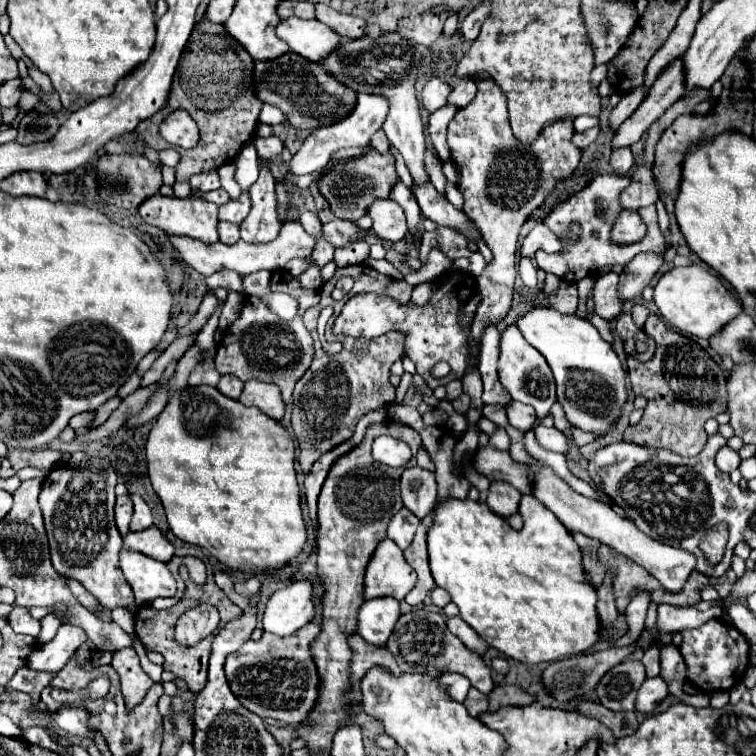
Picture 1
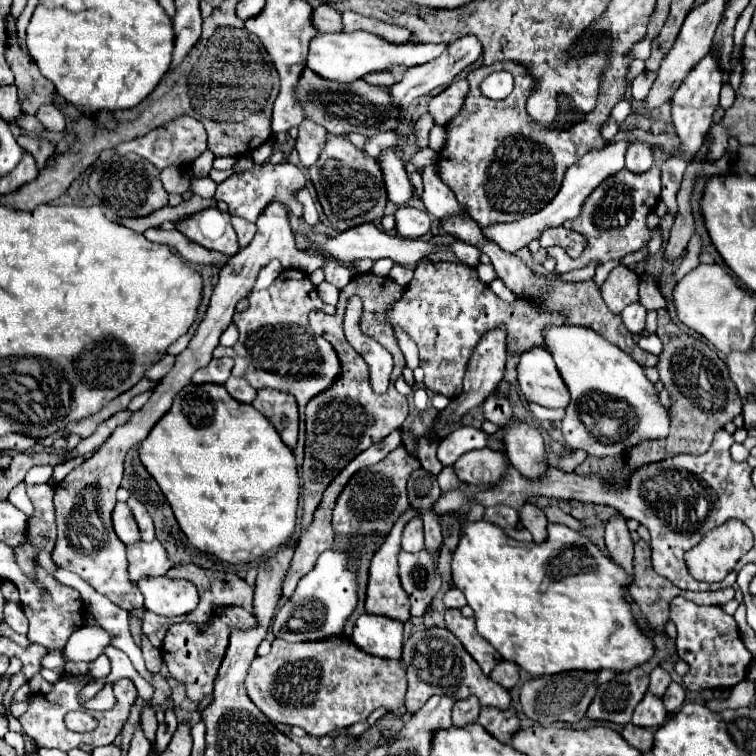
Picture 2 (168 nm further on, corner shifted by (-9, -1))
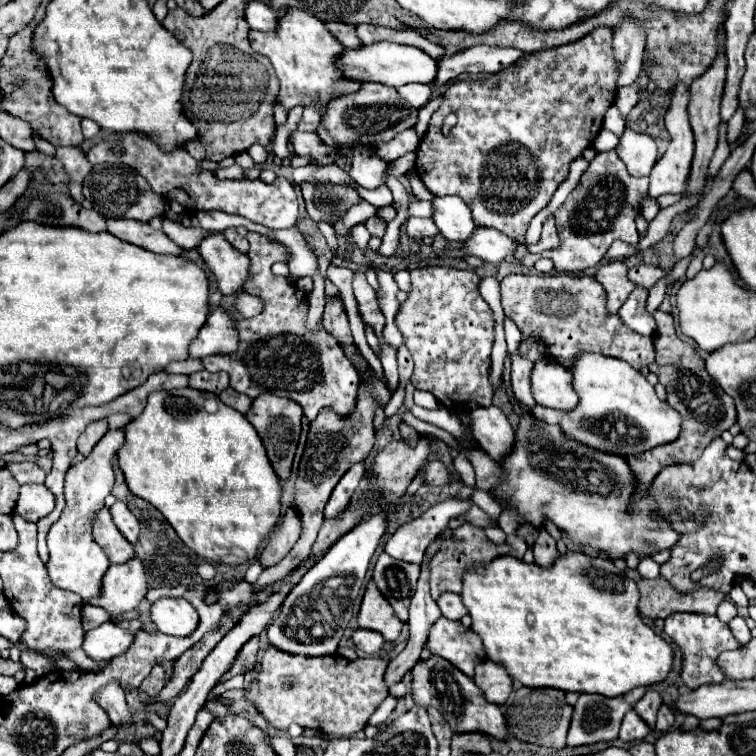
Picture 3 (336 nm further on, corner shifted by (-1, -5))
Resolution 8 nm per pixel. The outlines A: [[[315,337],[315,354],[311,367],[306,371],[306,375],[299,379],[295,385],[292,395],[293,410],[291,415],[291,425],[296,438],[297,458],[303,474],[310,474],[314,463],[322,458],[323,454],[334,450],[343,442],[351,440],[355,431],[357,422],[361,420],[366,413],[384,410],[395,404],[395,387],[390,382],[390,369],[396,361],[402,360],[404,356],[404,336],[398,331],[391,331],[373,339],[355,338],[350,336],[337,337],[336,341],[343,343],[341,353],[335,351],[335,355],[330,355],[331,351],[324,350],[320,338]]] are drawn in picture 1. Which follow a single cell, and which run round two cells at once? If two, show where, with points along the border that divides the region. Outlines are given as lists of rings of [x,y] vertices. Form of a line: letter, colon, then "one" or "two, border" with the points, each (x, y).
A: one

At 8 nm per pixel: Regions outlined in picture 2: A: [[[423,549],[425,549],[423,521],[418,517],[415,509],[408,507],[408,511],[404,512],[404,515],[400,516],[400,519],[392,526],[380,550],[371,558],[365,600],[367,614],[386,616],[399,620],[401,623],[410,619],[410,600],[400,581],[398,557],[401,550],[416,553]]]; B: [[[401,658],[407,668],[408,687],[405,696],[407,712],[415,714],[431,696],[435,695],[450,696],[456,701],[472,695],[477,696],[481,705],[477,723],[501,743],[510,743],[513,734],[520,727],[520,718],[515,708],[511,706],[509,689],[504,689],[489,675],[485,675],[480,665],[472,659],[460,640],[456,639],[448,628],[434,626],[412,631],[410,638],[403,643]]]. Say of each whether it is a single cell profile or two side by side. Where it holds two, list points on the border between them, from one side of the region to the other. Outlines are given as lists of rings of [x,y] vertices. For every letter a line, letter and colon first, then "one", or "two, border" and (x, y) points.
A: two, border (417, 516), (412, 517), (403, 526), (400, 537), (401, 549)
B: two, border (510, 706), (507, 708), (481, 707)

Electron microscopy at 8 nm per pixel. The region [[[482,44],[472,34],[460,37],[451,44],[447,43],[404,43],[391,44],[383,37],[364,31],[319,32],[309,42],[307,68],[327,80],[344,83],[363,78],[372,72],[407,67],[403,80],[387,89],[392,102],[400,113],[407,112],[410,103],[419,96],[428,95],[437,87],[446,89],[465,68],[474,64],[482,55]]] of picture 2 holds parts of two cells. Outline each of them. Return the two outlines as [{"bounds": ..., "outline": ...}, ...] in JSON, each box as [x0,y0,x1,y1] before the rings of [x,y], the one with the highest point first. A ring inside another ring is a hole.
[{"bounds":[307,31,447,83],"outline":[[[364,31],[319,32],[309,42],[307,68],[317,72],[317,75],[327,80],[344,83],[363,78],[372,72],[395,69],[396,67],[415,67],[428,63],[444,53],[447,43],[404,43],[391,44],[383,37]]]},{"bounds":[387,34,482,114],"outline":[[[472,34],[460,37],[455,42],[451,42],[448,48],[444,50],[444,53],[440,54],[438,58],[429,60],[428,63],[418,65],[415,67],[407,68],[403,80],[392,84],[387,89],[389,96],[391,96],[392,102],[399,109],[400,113],[405,114],[407,112],[410,103],[419,96],[428,95],[431,90],[437,87],[443,87],[446,89],[449,84],[460,74],[465,68],[468,68],[471,64],[474,64],[482,55],[482,44]]]}]

